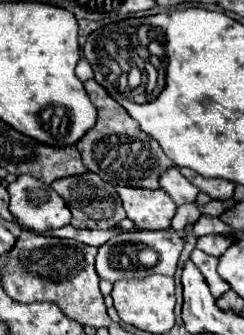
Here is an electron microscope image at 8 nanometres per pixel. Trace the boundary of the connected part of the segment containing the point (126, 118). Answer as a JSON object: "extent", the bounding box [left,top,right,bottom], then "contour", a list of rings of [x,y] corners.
{"extent":[76,79,174,189],"contour":[[[88,79],[84,87],[98,109],[98,123],[76,145],[86,169],[98,173],[110,185],[158,189],[160,175],[168,171],[168,167],[174,167],[174,161],[168,159],[168,155],[150,135],[140,131],[138,123],[104,91],[104,87],[100,87],[94,79]]]}

